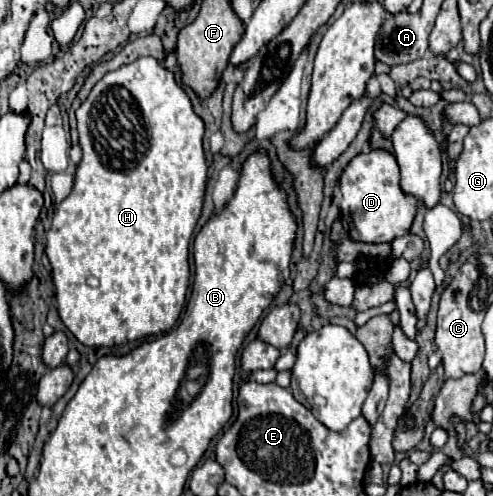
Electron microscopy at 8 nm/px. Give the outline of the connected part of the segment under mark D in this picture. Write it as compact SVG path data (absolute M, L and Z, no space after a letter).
M383 149L371 153L359 153L345 167L341 179L341 217L349 225L351 241L361 243L391 243L397 237L409 233L409 227L417 213L417 199L409 197L399 187L399 165L395 157Z

